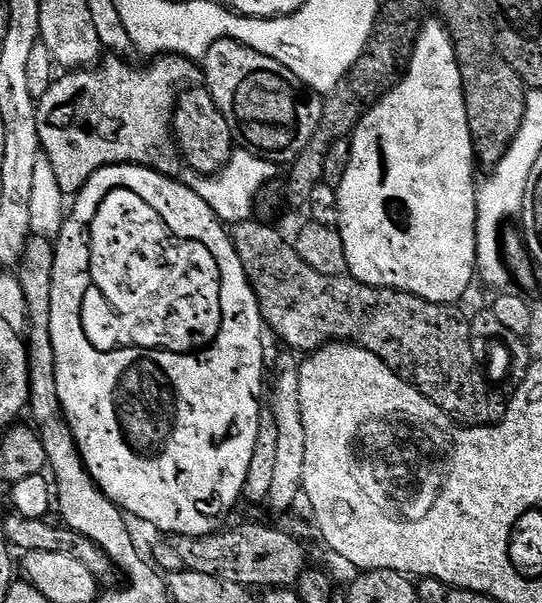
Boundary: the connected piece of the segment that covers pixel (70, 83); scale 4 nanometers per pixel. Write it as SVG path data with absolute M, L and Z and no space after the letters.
M165 55L161 58L154 58L149 61L143 72L133 72L128 65L125 64L125 59L110 58L112 60L99 63L93 70L70 70L65 74L59 75L57 79L51 83L48 94L44 94L42 100L37 101L38 105L38 138L42 143L41 155L52 166L52 174L56 174L56 182L60 186L60 190L67 197L73 198L78 195L79 190L88 182L88 178L92 178L92 174L96 170L100 170L104 166L112 166L113 164L143 164L145 168L156 170L165 176L175 178L181 177L184 172L184 161L179 153L177 143L172 135L172 113L174 105L178 103L180 95L180 87L182 76L198 76L200 72L199 65L193 60L188 60L184 56Z

